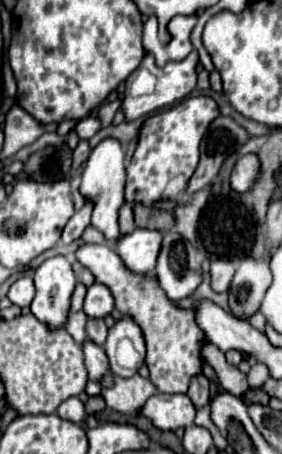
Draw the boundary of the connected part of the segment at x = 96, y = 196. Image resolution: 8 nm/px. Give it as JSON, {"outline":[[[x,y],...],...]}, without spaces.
{"outline":[[[115,137],[103,139],[89,155],[83,173],[81,173],[81,187],[79,193],[85,201],[93,201],[93,215],[91,225],[99,229],[107,241],[117,241],[119,237],[119,209],[123,205],[125,195],[125,163],[123,163],[123,145]]]}

